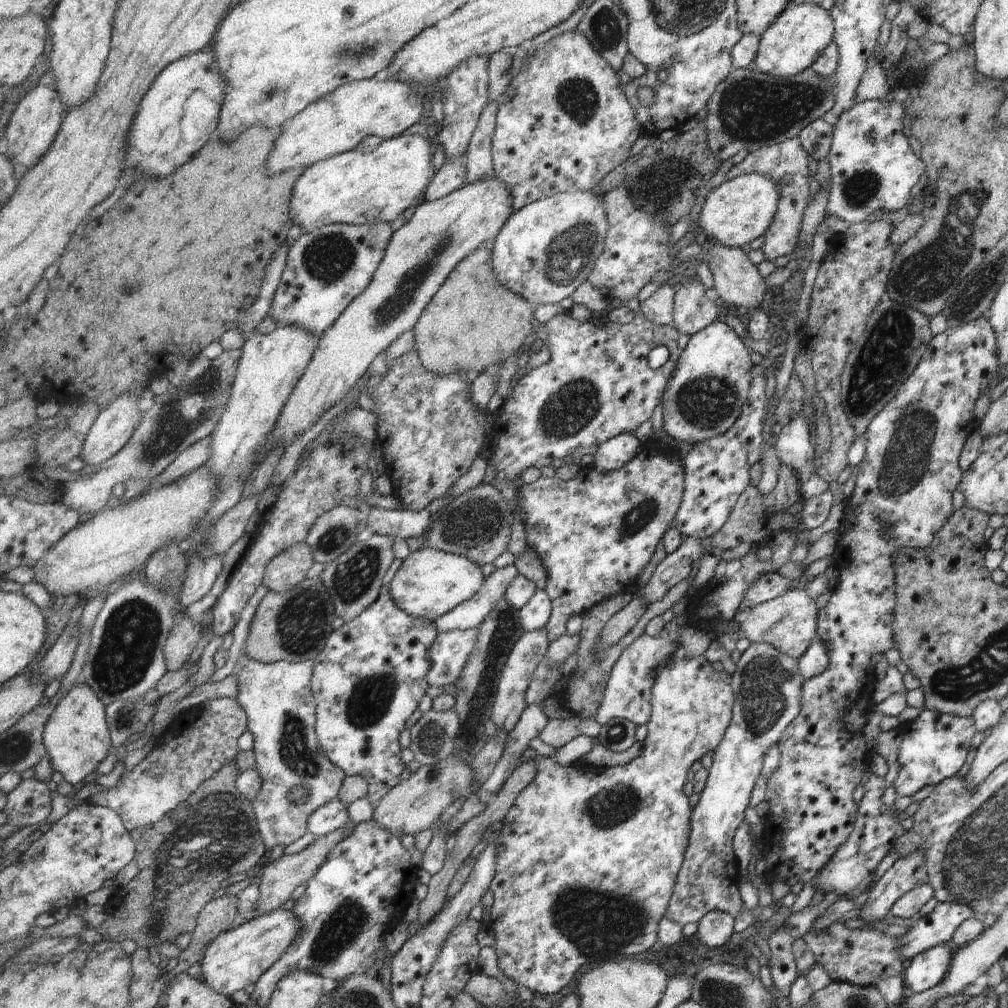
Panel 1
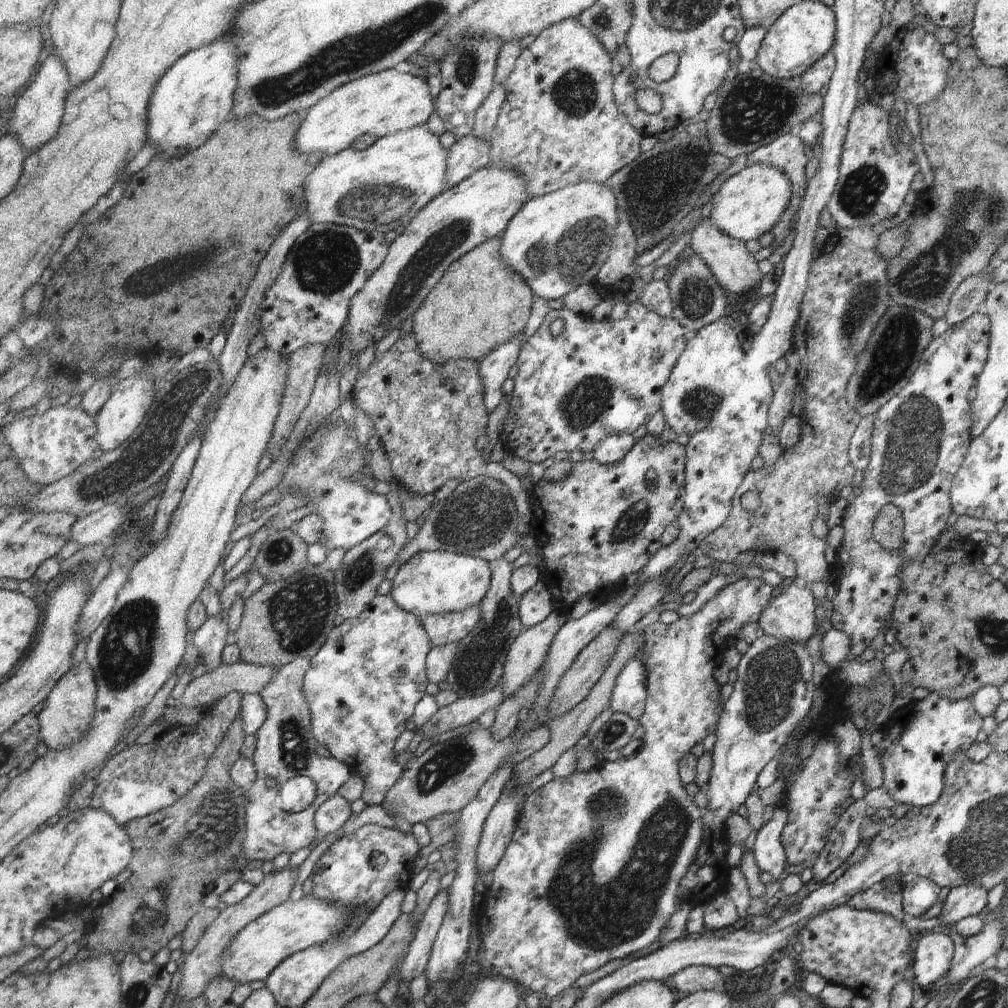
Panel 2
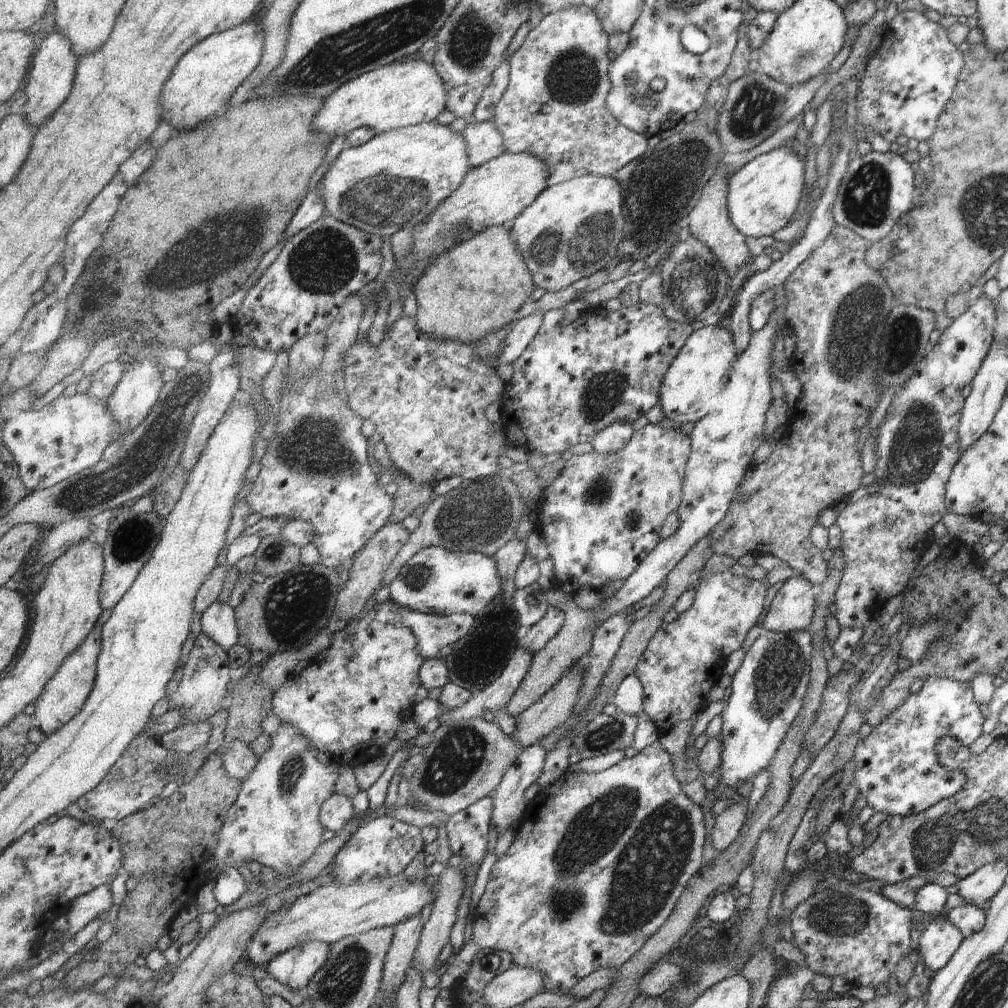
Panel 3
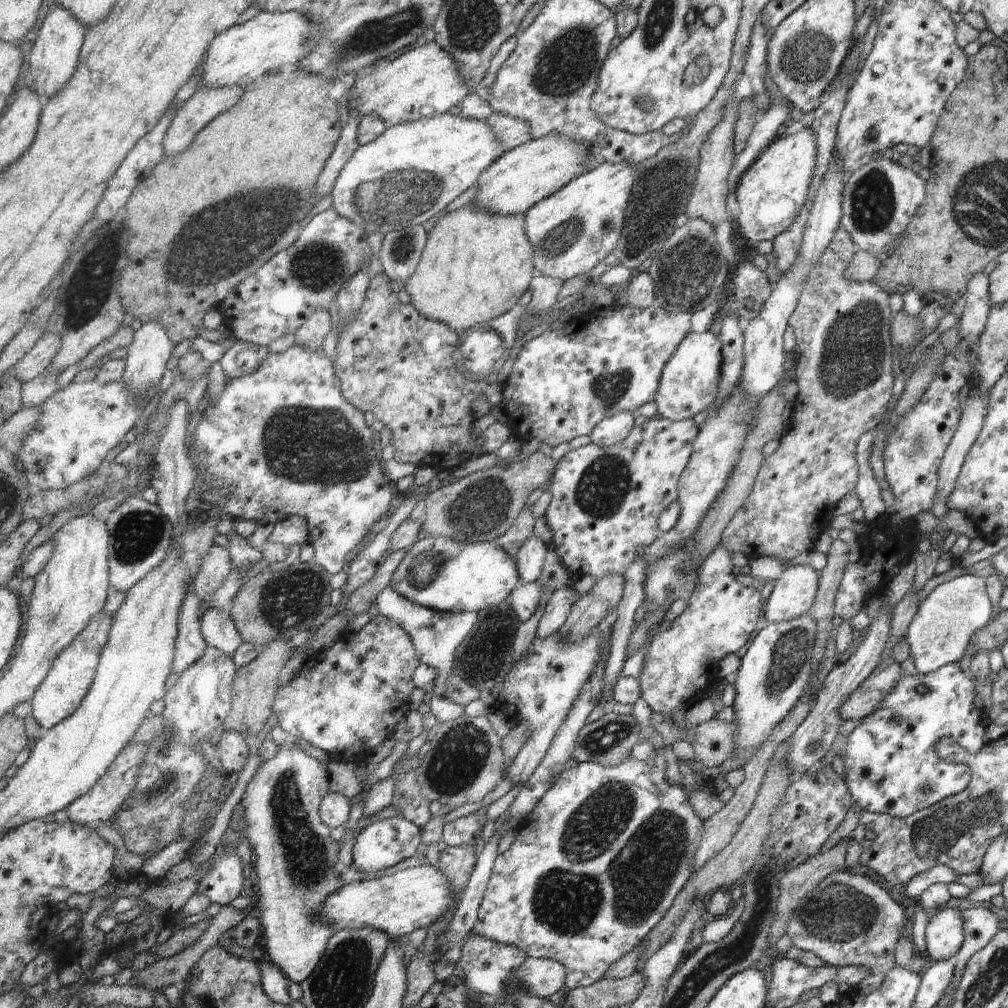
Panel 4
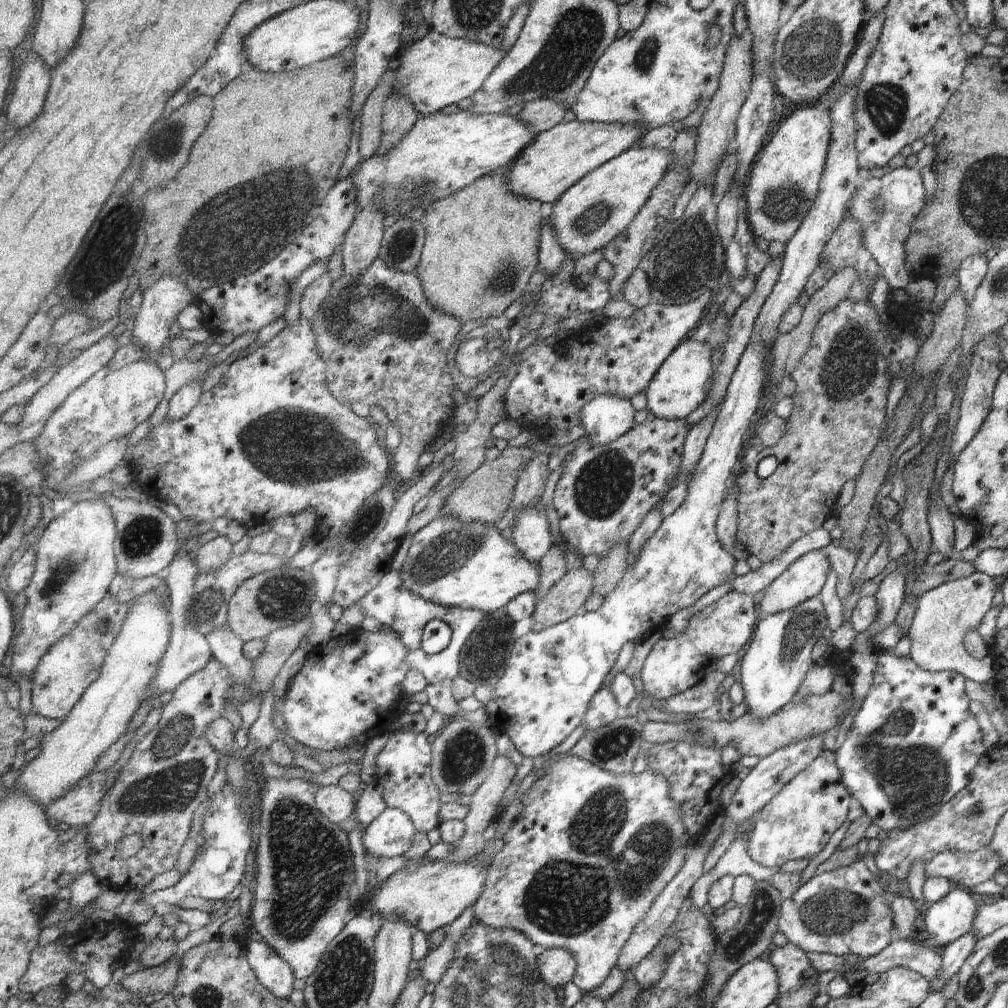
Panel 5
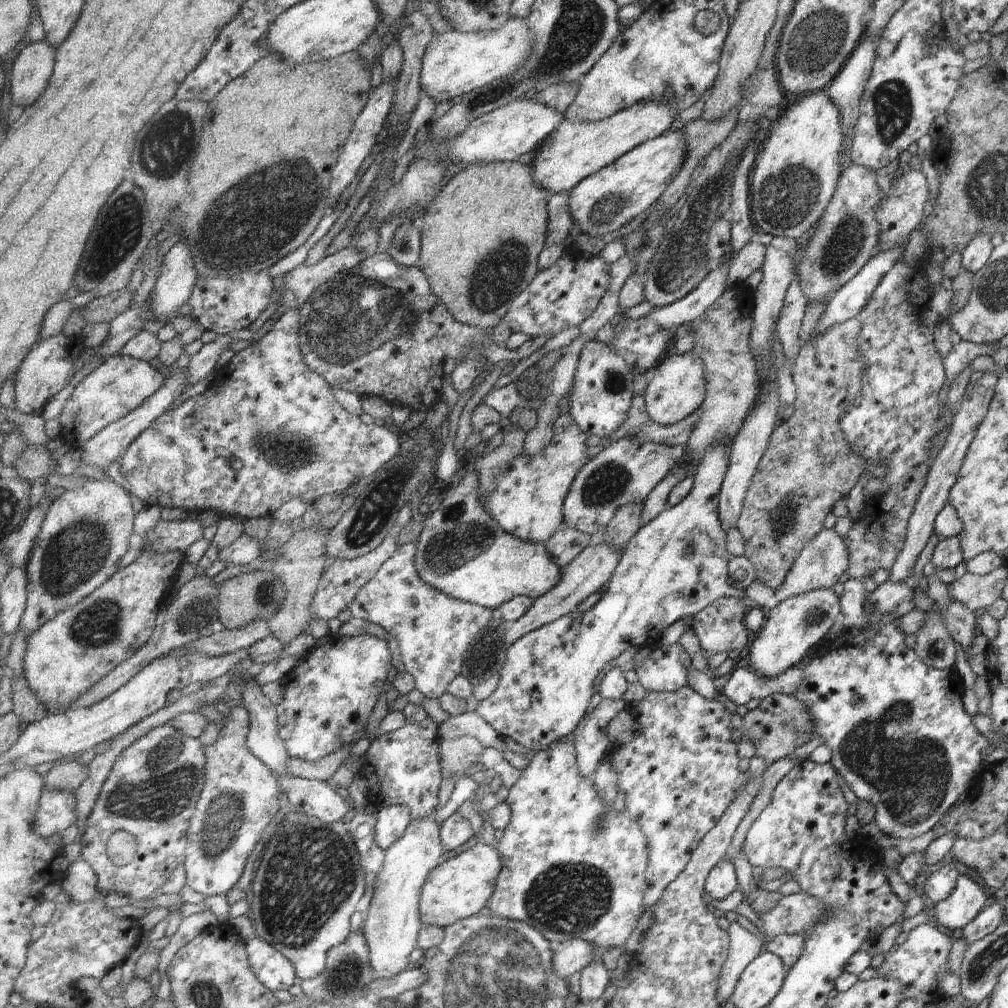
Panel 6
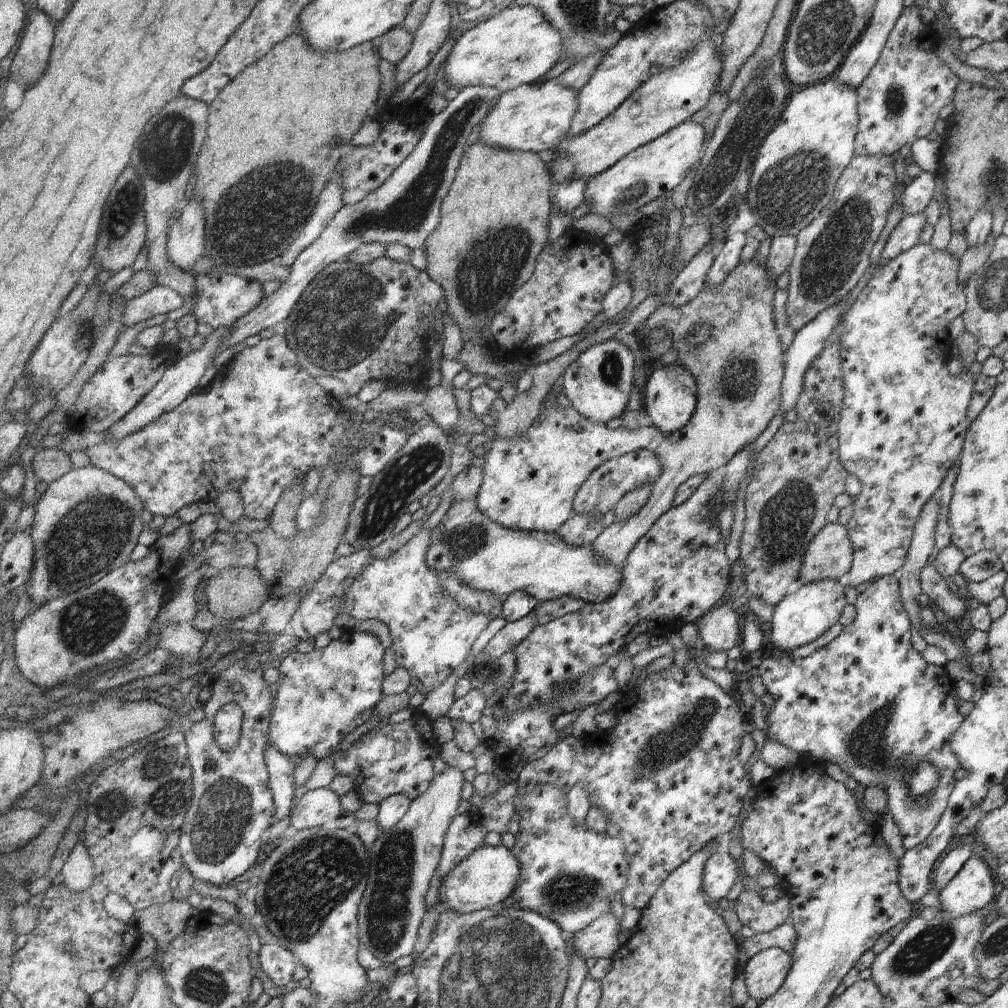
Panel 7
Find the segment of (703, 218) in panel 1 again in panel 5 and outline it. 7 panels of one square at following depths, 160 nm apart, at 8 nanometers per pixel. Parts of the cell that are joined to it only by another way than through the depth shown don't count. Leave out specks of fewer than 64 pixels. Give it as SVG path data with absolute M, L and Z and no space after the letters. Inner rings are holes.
M817 103L786 112L786 118L781 122L775 134L763 146L761 152L754 156L744 186L745 218L753 236L759 236L769 242L779 240L780 243L786 243L799 228L803 217L813 204L823 170L830 135L828 112Z

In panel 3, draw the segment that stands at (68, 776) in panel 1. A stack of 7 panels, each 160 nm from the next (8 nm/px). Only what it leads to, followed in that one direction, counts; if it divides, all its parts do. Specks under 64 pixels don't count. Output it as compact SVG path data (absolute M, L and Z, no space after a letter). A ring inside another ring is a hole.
M97 624L96 628L89 634L88 639L73 656L69 656L64 664L61 664L60 671L52 680L49 680L45 691L41 692L41 696L35 702L35 716L39 722L38 728L43 731L46 736L59 732L65 724L69 724L79 712L81 708L88 703L89 696L92 695L93 688L96 685L96 671L98 668L98 660L100 659L101 650L103 648L103 630L101 624Z

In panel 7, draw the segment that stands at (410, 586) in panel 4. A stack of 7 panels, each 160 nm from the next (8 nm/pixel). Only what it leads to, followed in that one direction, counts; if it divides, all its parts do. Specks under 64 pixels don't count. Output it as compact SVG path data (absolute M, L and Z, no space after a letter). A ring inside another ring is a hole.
M473 462L468 468L460 469L451 484L455 490L453 506L449 508L444 519L433 529L431 548L427 552L427 564L431 568L435 568L437 573L449 572L452 569L471 588L477 588L483 592L493 592L504 599L513 592L522 591L529 592L540 602L573 596L573 598L581 598L587 604L607 602L617 595L624 582L623 570L621 567L611 564L609 560L605 560L600 553L596 552L593 544L587 544L587 546L571 545L565 541L564 537L553 532L515 531L489 520L477 506L477 492L480 492L483 476L484 472L481 470L480 464Z

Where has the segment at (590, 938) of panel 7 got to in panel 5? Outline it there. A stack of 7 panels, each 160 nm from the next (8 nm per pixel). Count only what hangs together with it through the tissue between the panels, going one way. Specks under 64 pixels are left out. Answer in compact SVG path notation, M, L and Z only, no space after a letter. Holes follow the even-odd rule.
M549 949L538 958L541 978L553 988L564 988L577 970L577 961L569 949Z

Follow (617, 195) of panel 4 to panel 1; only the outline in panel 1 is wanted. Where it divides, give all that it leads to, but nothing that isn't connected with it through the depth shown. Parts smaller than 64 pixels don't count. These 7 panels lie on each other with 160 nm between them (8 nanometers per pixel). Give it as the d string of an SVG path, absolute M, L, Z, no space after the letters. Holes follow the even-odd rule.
M593 191L559 193L515 211L508 218L492 248L492 264L497 280L509 290L525 297L535 306L559 304L569 298L592 275L596 262L603 256L609 230L604 200Z

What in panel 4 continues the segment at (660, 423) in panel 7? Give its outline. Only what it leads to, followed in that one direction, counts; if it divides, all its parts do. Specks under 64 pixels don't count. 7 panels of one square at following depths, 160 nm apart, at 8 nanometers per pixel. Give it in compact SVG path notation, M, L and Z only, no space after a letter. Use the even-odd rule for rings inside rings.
M716 331L692 332L669 360L661 377L660 387L654 398L657 411L665 418L682 421L697 418L700 412L713 406L719 391L723 353Z

